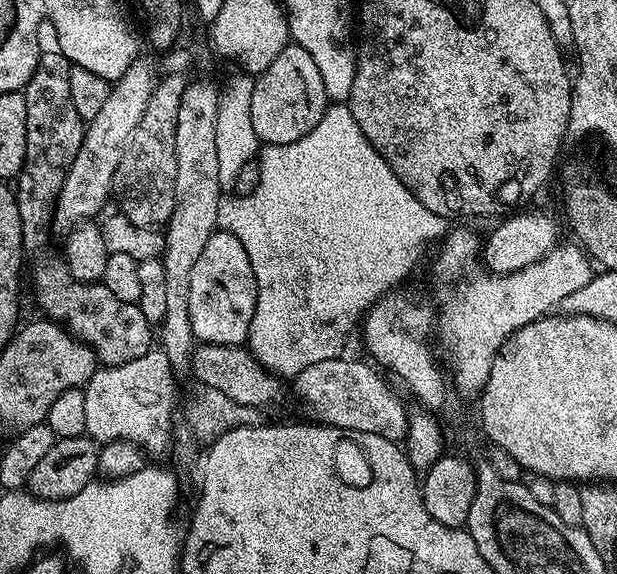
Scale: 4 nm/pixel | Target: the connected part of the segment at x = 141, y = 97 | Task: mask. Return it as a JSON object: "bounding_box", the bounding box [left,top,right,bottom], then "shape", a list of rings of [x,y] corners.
{"bounding_box":[52,56,158,235],"shape":[[[137,56],[130,67],[114,82],[110,95],[98,115],[87,122],[82,139],[82,147],[78,147],[78,155],[74,163],[70,163],[70,171],[66,175],[66,183],[62,183],[62,191],[56,200],[56,210],[52,220],[52,228],[57,234],[67,235],[84,221],[93,220],[96,212],[112,197],[112,180],[114,171],[118,171],[118,159],[122,159],[128,140],[138,127],[146,107],[150,103],[150,95],[156,89],[158,69],[155,64]]]}

